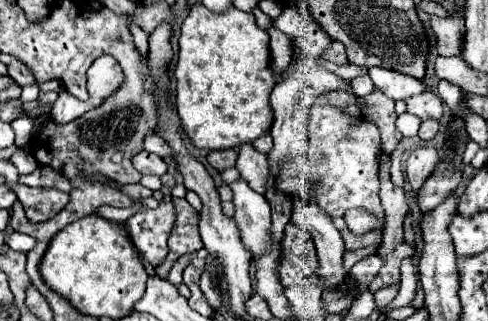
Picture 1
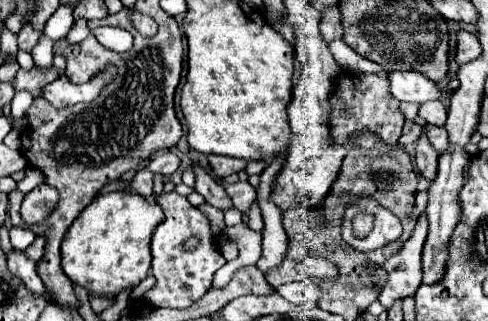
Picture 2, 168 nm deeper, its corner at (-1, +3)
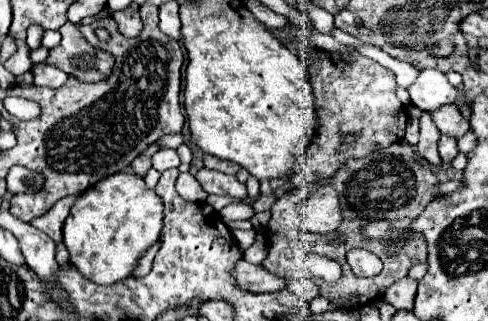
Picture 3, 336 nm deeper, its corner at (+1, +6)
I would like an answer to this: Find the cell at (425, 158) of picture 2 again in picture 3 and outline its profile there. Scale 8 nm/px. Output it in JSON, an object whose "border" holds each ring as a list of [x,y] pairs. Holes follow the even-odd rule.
{"border":[[[427,112],[421,114],[421,130],[419,130],[419,144],[417,144],[417,152],[419,156],[423,156],[429,164],[439,166],[441,164],[441,156],[437,152],[437,140],[441,136],[441,132],[437,130],[437,126],[433,124],[431,116]]]}

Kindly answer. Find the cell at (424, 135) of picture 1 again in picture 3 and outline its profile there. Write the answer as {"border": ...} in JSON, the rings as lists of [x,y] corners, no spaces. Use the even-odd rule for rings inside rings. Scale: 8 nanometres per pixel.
{"border":[[[443,134],[443,136],[439,138],[439,154],[441,154],[441,160],[443,160],[443,162],[451,162],[451,160],[459,154],[457,138]]]}

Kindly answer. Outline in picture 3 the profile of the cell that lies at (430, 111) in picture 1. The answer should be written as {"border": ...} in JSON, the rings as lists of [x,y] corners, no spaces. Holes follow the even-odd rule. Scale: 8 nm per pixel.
{"border":[[[455,104],[439,106],[439,108],[431,110],[429,114],[431,114],[435,126],[441,130],[441,134],[461,138],[469,130],[469,122],[463,120],[463,116],[459,114],[459,108]]]}

